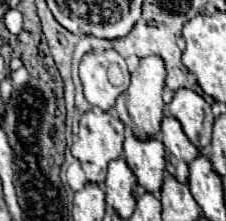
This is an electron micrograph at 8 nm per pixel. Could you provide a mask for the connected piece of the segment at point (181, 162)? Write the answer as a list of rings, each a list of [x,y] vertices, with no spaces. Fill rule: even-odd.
[[[169,115],[163,117],[161,123],[161,141],[165,145],[165,161],[167,171],[181,183],[187,183],[189,163],[199,157],[199,149],[187,139],[181,129],[181,123]]]

